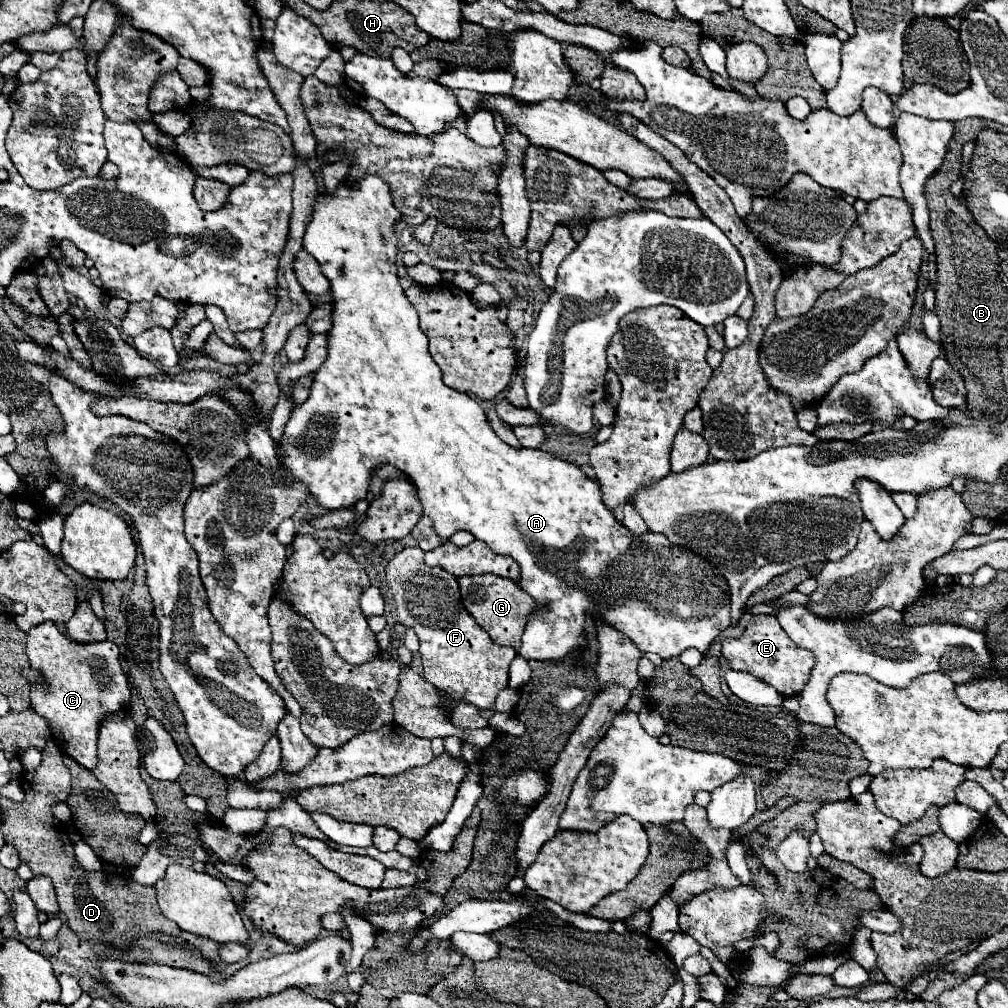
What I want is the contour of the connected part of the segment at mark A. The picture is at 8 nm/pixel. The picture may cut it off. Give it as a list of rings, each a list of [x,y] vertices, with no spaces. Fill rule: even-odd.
[[[365,175],[363,179],[353,181],[353,183],[345,181],[337,187],[335,195],[319,195],[317,197],[313,219],[307,225],[307,231],[303,237],[303,249],[307,253],[311,253],[321,263],[323,273],[331,281],[335,323],[333,323],[333,329],[329,331],[329,355],[313,379],[307,401],[303,405],[295,405],[291,409],[291,417],[285,425],[285,433],[283,433],[281,443],[279,443],[281,453],[283,453],[281,465],[287,467],[289,473],[293,475],[293,479],[303,483],[309,489],[309,495],[321,507],[325,507],[329,511],[343,509],[343,507],[355,507],[357,501],[361,501],[369,495],[369,483],[373,477],[373,469],[377,469],[385,463],[391,463],[395,467],[399,465],[399,471],[403,471],[417,485],[423,513],[433,519],[433,529],[437,531],[441,541],[449,541],[451,535],[457,531],[469,531],[475,539],[485,541],[495,553],[511,555],[517,561],[517,565],[521,567],[519,587],[535,599],[535,611],[527,619],[525,633],[523,633],[521,647],[519,647],[519,655],[523,659],[535,659],[535,661],[557,661],[557,659],[567,659],[567,657],[579,659],[581,651],[585,649],[585,617],[587,615],[591,615],[593,619],[599,619],[601,623],[607,623],[613,629],[617,627],[617,631],[623,633],[625,637],[629,637],[641,653],[653,651],[661,659],[677,657],[677,655],[681,655],[683,649],[689,649],[689,647],[693,647],[697,651],[709,649],[709,645],[715,641],[715,637],[731,625],[729,585],[717,573],[717,569],[713,565],[709,565],[707,561],[699,563],[699,567],[695,567],[695,553],[681,547],[681,545],[673,545],[661,533],[653,533],[653,531],[647,531],[643,535],[631,533],[627,527],[623,527],[623,523],[617,521],[613,511],[605,507],[603,491],[601,491],[601,485],[597,479],[587,477],[579,465],[569,463],[569,461],[561,461],[549,453],[543,453],[541,449],[525,449],[525,447],[515,449],[511,445],[505,445],[505,441],[501,441],[497,437],[497,433],[491,429],[481,405],[469,393],[461,393],[457,389],[453,391],[453,387],[447,387],[441,381],[441,369],[437,367],[437,363],[431,359],[431,353],[429,353],[429,339],[419,329],[417,311],[409,303],[409,299],[405,297],[405,291],[399,285],[397,265],[395,265],[397,235],[393,229],[393,225],[399,217],[401,217],[401,213],[395,209],[393,201],[389,197],[389,185],[385,181],[381,181],[377,175]]]

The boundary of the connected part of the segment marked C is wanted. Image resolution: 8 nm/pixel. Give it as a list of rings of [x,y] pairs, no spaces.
[[[45,621],[27,631],[27,657],[31,667],[39,673],[39,683],[31,685],[31,709],[49,721],[51,735],[57,747],[65,755],[73,757],[81,767],[93,771],[93,767],[97,767],[97,743],[101,721],[107,717],[107,713],[121,711],[131,697],[125,673],[119,663],[119,647],[111,641],[89,645],[75,643],[65,633],[61,633],[53,621]]]

